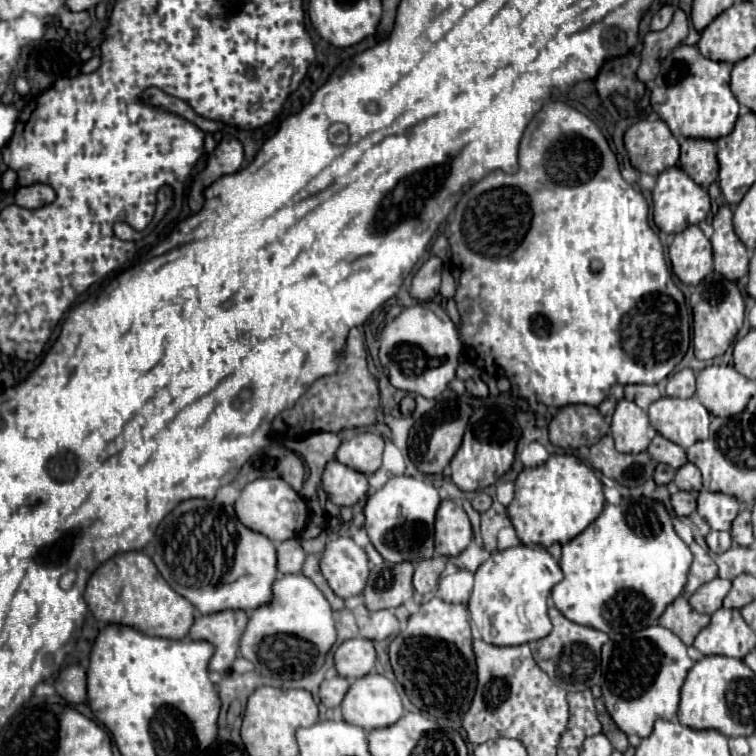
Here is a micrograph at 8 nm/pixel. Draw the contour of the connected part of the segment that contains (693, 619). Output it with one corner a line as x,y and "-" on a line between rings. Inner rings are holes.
679,596
673,604
669,604
667,610
663,612
663,616
659,618
659,624
663,628
669,628
673,634
677,634
687,646
693,644
695,636
709,622
711,622
711,618
707,614
697,614
683,596

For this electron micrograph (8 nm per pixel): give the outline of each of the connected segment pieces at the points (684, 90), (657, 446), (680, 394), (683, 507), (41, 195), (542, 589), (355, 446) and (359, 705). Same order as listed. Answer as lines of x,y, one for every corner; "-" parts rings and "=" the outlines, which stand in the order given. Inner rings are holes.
677,46
659,70
657,88
651,92
651,106
668,125
675,137
707,138
717,140
727,136
737,120
739,104
729,88
729,62
713,62
705,58
695,46
=
657,434
657,436
651,440
647,452
649,452
649,456
651,456
655,462
669,464
669,466
675,468
675,470
681,468
681,466
687,462
687,454
685,454
685,450
683,450
681,446
673,444
671,440
663,438
661,434
=
685,368
675,372
667,382
667,396
673,398
691,398
695,394
695,372
=
679,490
679,492
671,494
671,506
673,506
675,514
679,518
683,518
683,516
689,516
697,508
697,500
691,492
681,492
=
31,184
31,186
19,186
15,190
15,204
23,208
41,208
45,204
51,204
55,200
55,192
49,184
=
517,546
491,554
477,572
475,588
469,598
471,620
479,628
485,642
495,646
519,646
537,642
551,632
547,616
547,598
551,588
563,580
561,566
545,548
=
365,432
345,440
337,450
337,460
369,476
381,468
381,454
383,454
383,436
=
367,674
365,678
357,678
347,696
341,702
341,710
343,710
343,718
345,722
353,724
353,726
361,726
365,730
375,730
375,728
385,728
395,724
399,718
403,718
403,704
401,704
401,696
395,690
395,684
381,676
381,674

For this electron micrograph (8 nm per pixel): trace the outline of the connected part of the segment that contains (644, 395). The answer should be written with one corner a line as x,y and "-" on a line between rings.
633,384
633,386
625,386
625,398
629,398
631,402
635,402
639,408
647,410
651,402
655,402
655,400
661,398
661,394
659,394
657,386

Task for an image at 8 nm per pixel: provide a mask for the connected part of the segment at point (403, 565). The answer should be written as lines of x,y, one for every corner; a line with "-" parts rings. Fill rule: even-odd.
383,562
379,566
371,564
371,574
369,574
369,582
365,588
365,606
369,606
369,610
389,610
389,608
397,608
401,604
405,604
407,600
411,600
413,596
413,564
411,562

